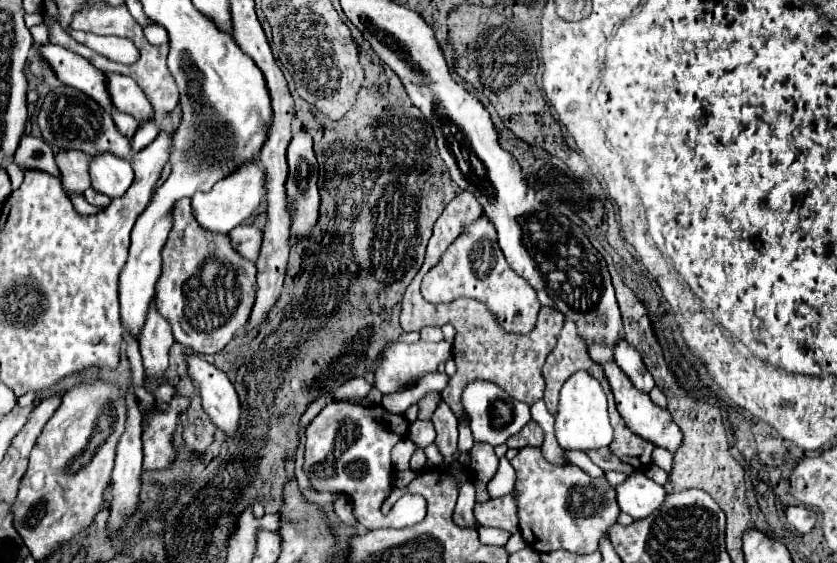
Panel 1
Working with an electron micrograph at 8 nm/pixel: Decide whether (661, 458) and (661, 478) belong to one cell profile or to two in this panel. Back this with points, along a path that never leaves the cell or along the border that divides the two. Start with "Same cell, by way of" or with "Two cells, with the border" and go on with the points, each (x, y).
Two cells, with the border (651, 464), (655, 465), (656, 467), (660, 467), (660, 469), (664, 469), (664, 471), (670, 473)

